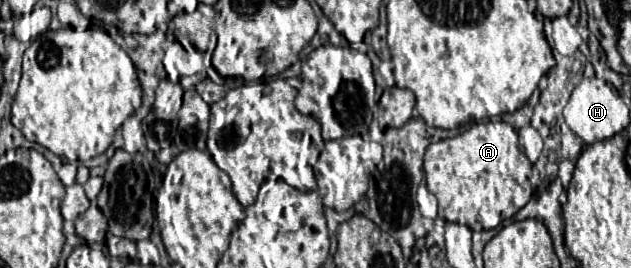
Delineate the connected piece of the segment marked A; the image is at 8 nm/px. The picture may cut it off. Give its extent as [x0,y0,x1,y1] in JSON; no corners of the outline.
[425,121,533,231]

